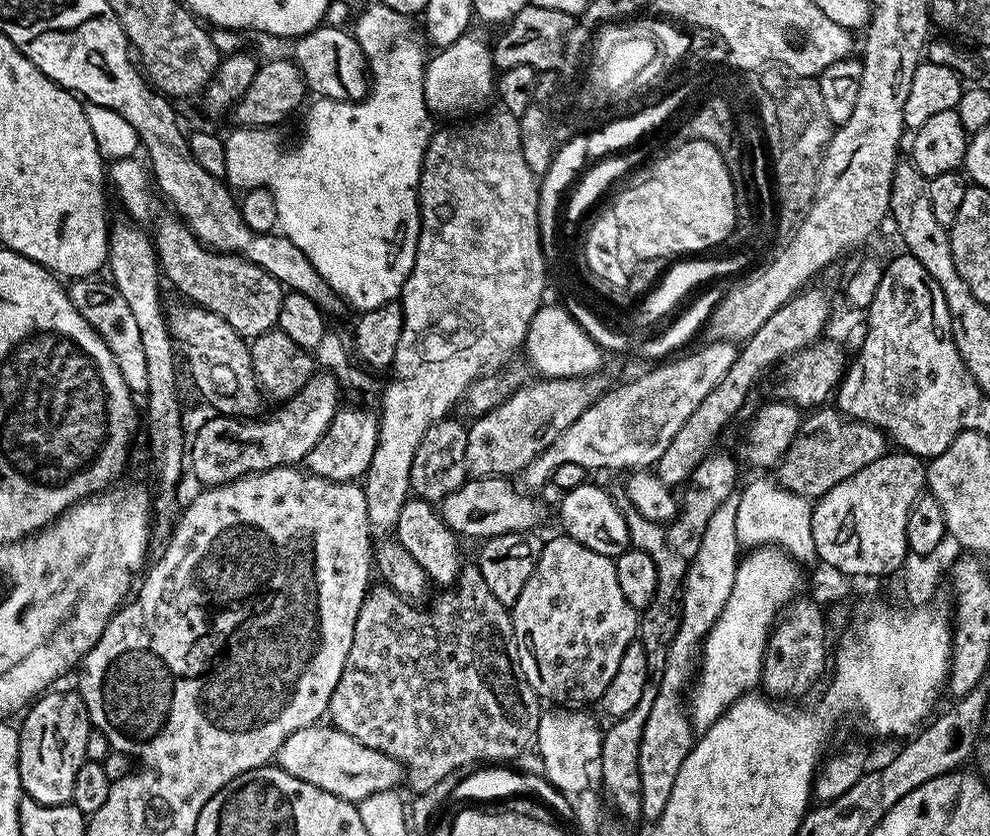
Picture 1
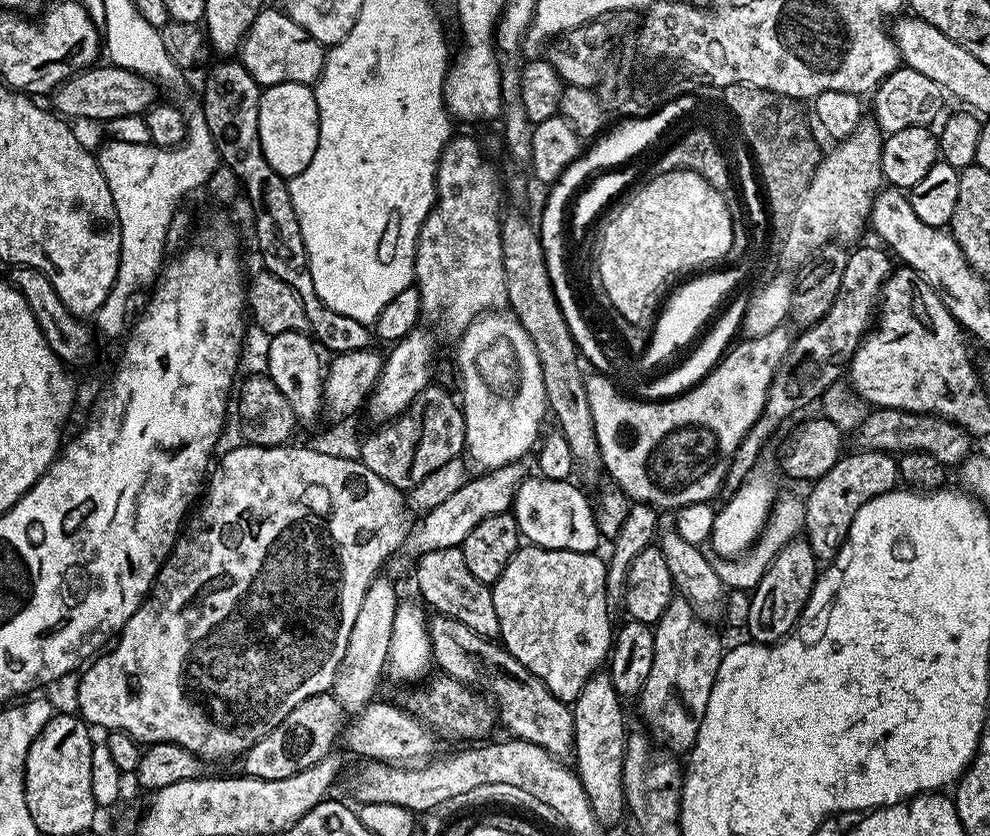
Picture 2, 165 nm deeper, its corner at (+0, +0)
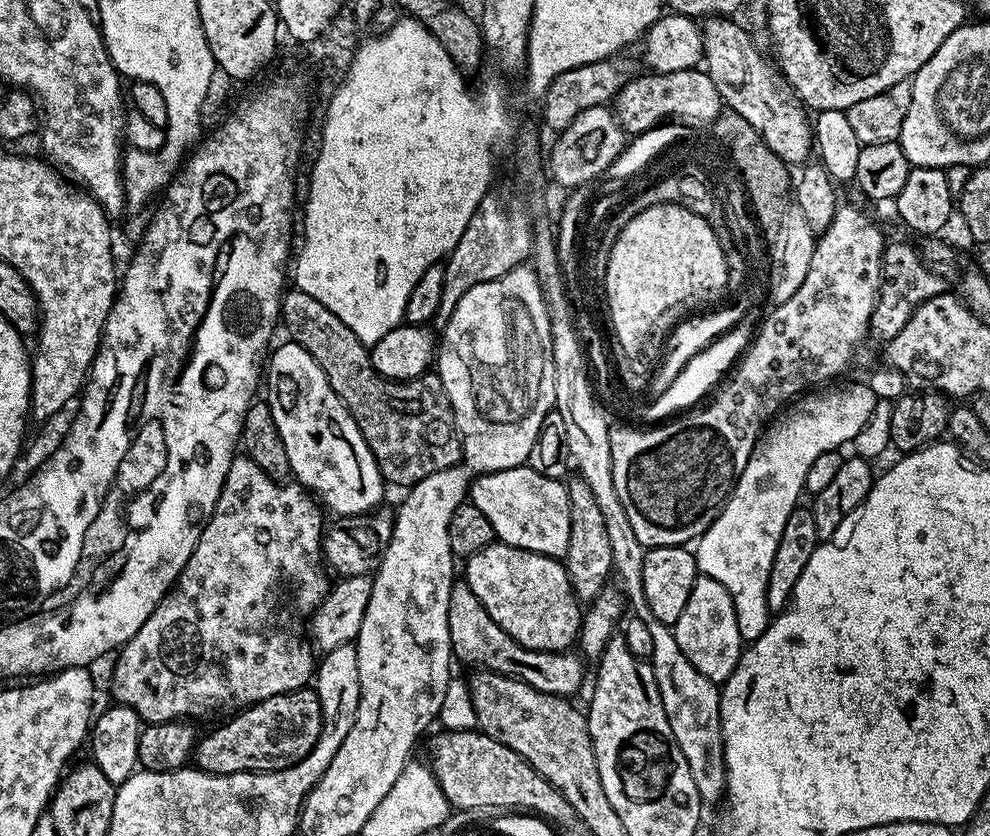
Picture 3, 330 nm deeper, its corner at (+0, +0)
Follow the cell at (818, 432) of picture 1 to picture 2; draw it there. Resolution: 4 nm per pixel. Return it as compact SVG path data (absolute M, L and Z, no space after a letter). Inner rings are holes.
M873 407L867 418L856 427L854 437L856 437L855 447L866 452L893 454L921 452L938 458L938 462L946 466L963 464L973 451L972 443L974 443L969 432L952 420L933 416L930 412L907 412L897 408Z

